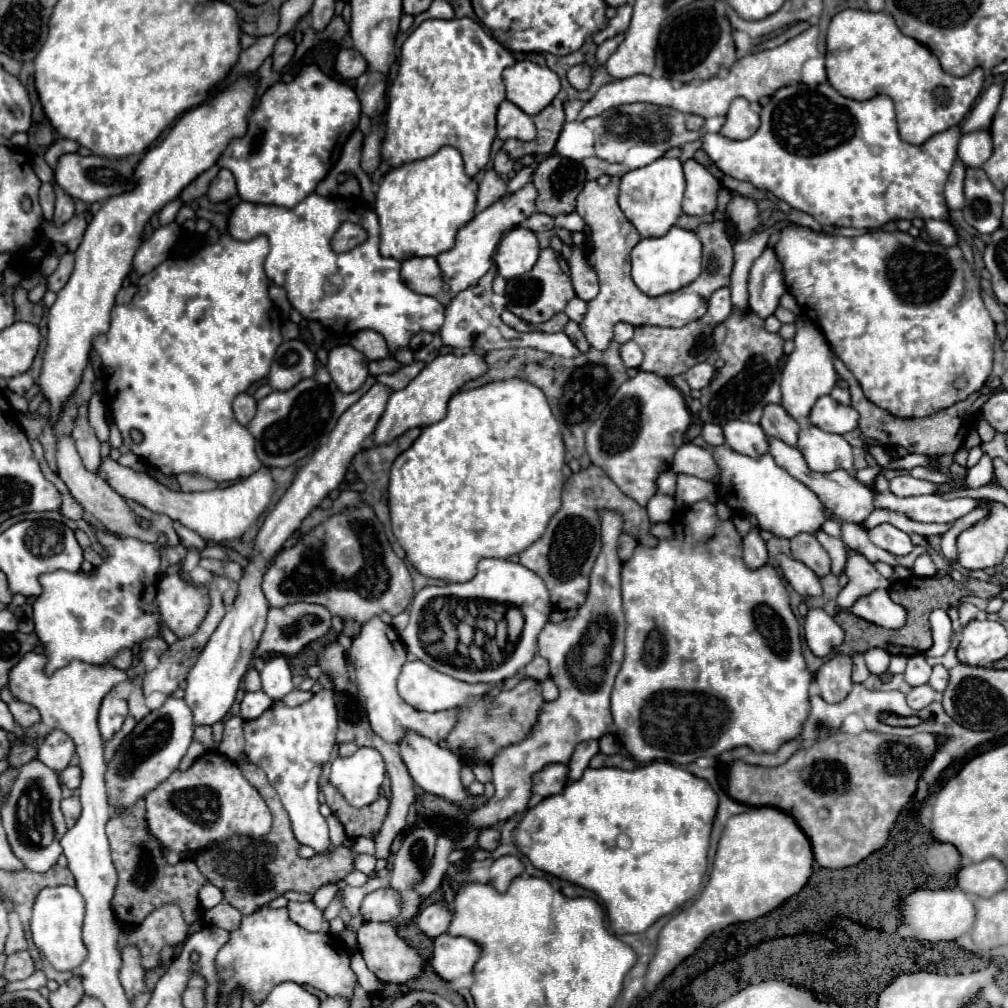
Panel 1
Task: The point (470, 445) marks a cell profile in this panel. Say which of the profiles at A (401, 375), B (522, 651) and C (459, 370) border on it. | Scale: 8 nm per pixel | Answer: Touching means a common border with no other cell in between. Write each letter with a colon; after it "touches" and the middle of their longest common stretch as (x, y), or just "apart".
A: apart
B: touches (476, 570)
C: touches (445, 415)

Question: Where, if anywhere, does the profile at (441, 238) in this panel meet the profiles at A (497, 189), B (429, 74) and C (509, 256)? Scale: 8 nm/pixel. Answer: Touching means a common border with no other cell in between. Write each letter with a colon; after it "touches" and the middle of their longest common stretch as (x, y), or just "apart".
A: touches (476, 197)
B: touches (436, 152)
C: apart

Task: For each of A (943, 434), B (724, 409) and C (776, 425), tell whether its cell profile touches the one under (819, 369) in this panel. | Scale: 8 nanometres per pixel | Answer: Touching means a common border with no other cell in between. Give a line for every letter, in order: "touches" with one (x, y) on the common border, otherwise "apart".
A: touches (834, 368)
B: touches (780, 379)
C: touches (789, 415)

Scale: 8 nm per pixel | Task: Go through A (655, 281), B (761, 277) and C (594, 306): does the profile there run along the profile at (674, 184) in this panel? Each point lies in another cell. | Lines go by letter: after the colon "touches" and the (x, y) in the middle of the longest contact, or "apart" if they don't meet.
A: touches (659, 236)
B: apart
C: touches (623, 212)

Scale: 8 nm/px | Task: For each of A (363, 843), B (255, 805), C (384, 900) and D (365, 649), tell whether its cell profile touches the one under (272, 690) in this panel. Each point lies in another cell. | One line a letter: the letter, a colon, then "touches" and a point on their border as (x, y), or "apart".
A: apart
B: apart
C: apart
D: apart

